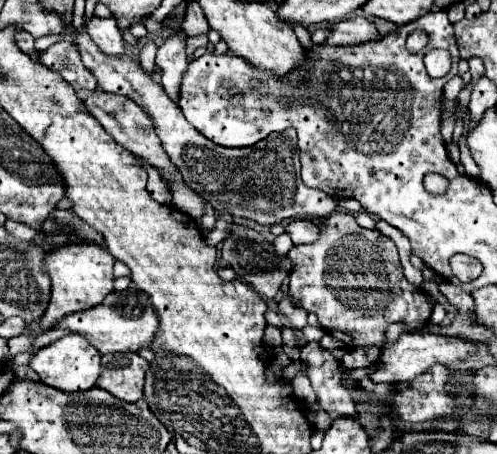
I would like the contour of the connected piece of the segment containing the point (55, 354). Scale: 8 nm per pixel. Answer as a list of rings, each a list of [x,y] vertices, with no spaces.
[[[74,333],[36,351],[30,359],[30,367],[38,373],[40,381],[48,387],[54,387],[66,393],[88,391],[88,387],[96,385],[96,379],[100,375],[100,353],[82,335]]]

